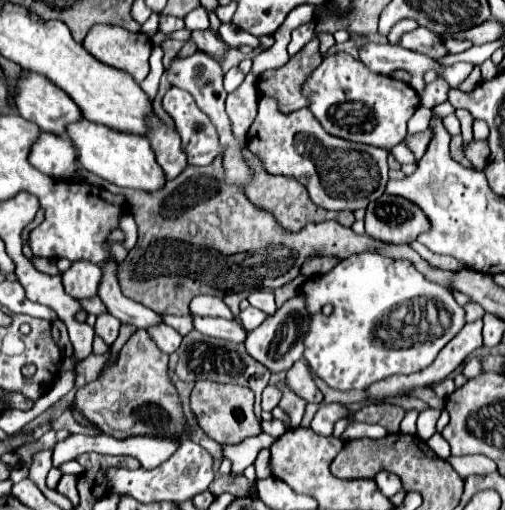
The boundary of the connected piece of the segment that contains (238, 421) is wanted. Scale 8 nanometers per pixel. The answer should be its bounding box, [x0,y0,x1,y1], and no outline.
[191,382,261,444]

